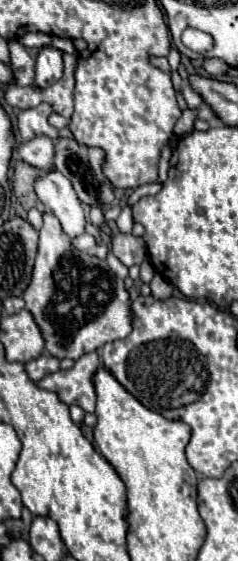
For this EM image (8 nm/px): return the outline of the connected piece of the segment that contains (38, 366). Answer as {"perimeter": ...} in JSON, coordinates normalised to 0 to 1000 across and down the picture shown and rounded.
{"perimeter":[[[164,633],[155,640],[105,647],[105,661],[113,661],[122,676],[147,679],[147,683],[172,679],[189,668],[239,661],[239,658],[248,658],[248,643],[223,640],[223,636],[206,636],[206,633]]]}

